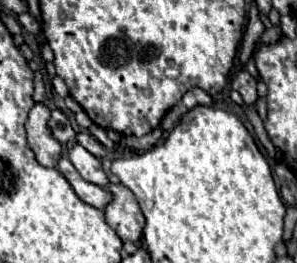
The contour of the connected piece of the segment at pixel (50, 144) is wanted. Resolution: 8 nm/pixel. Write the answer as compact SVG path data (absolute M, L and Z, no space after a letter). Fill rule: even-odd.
M35 103L33 109L29 111L29 119L25 127L27 127L29 147L33 149L37 161L45 167L55 167L63 147L49 131L49 125L47 125L49 117L51 117L51 111L43 103Z

